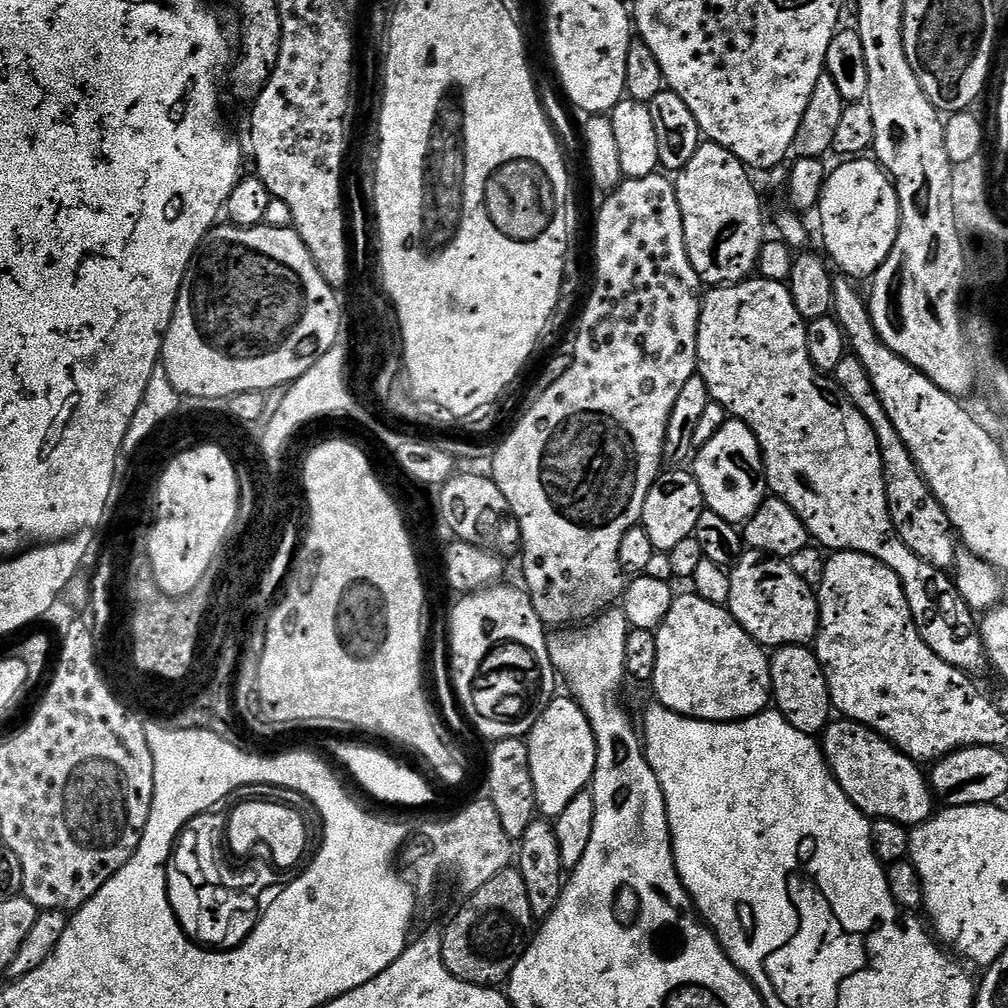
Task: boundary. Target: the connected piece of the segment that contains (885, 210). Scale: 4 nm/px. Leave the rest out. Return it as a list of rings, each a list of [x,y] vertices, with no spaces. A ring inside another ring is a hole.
[[[863,156],[840,164],[824,179],[816,214],[820,216],[825,253],[843,275],[861,282],[875,276],[893,249],[900,229],[900,203],[896,185],[879,161]]]

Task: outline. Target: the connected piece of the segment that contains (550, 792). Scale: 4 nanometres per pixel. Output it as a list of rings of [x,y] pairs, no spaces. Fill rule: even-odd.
[[[557,695],[546,706],[546,710],[538,718],[531,732],[527,733],[528,757],[530,758],[530,778],[534,782],[534,794],[536,795],[536,807],[539,815],[544,818],[555,818],[574,802],[574,798],[591,785],[592,775],[596,769],[596,739],[594,730],[586,718],[584,711],[576,705],[576,701],[567,695]]]

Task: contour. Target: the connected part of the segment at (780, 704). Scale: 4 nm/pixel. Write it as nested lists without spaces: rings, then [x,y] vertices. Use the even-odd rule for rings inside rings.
[[[802,644],[782,646],[771,653],[768,665],[775,711],[782,713],[794,730],[802,730],[802,734],[816,736],[823,733],[833,719],[834,709],[826,674],[815,651]]]

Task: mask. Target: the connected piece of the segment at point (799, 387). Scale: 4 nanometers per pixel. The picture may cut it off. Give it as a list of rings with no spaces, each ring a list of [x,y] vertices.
[[[749,278],[741,280],[738,284],[713,287],[703,293],[700,305],[698,358],[696,359],[698,375],[706,382],[706,386],[712,395],[712,403],[720,404],[724,407],[725,413],[729,417],[741,420],[746,426],[750,426],[750,430],[760,443],[760,453],[764,456],[764,480],[766,481],[767,491],[775,499],[781,500],[786,506],[790,506],[790,510],[794,510],[794,514],[798,514],[798,518],[802,518],[802,522],[808,527],[809,537],[821,549],[831,550],[832,552],[861,552],[867,556],[873,556],[874,559],[886,566],[890,566],[890,570],[894,570],[894,574],[898,574],[898,578],[902,582],[906,602],[910,606],[910,614],[914,618],[916,625],[921,629],[922,642],[926,642],[926,646],[930,646],[930,650],[934,650],[934,654],[938,654],[938,658],[942,658],[942,662],[946,662],[962,672],[977,674],[976,672],[986,668],[984,643],[980,637],[977,613],[964,601],[962,594],[956,589],[955,579],[945,569],[930,566],[930,562],[918,558],[918,554],[914,554],[914,550],[910,550],[910,546],[906,546],[906,542],[902,542],[902,538],[896,532],[896,524],[893,522],[892,515],[888,509],[888,491],[884,481],[884,459],[880,453],[880,443],[876,437],[876,431],[872,429],[872,424],[868,419],[850,403],[848,397],[841,393],[835,379],[831,375],[818,371],[812,365],[810,350],[806,346],[807,333],[808,324],[802,318],[802,314],[798,314],[798,306],[794,306],[794,298],[790,294],[787,283],[779,280]]]

